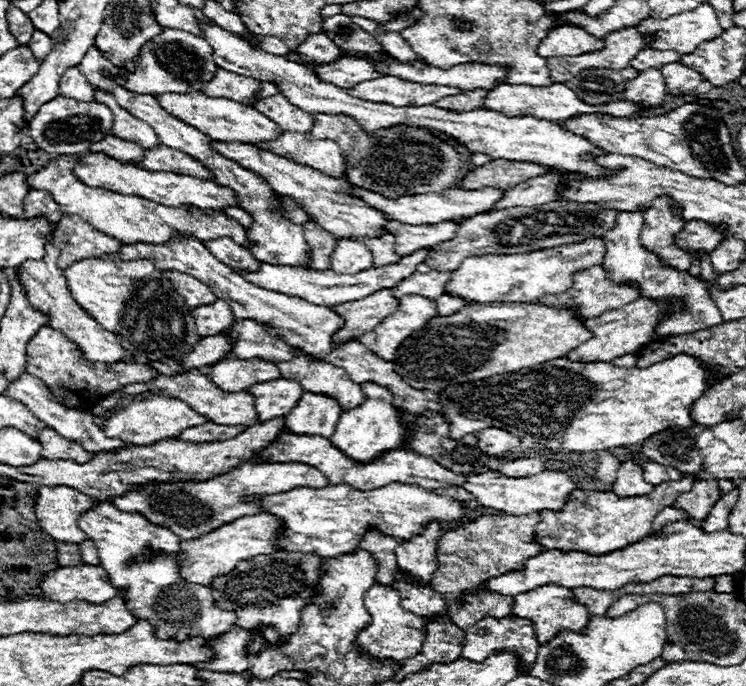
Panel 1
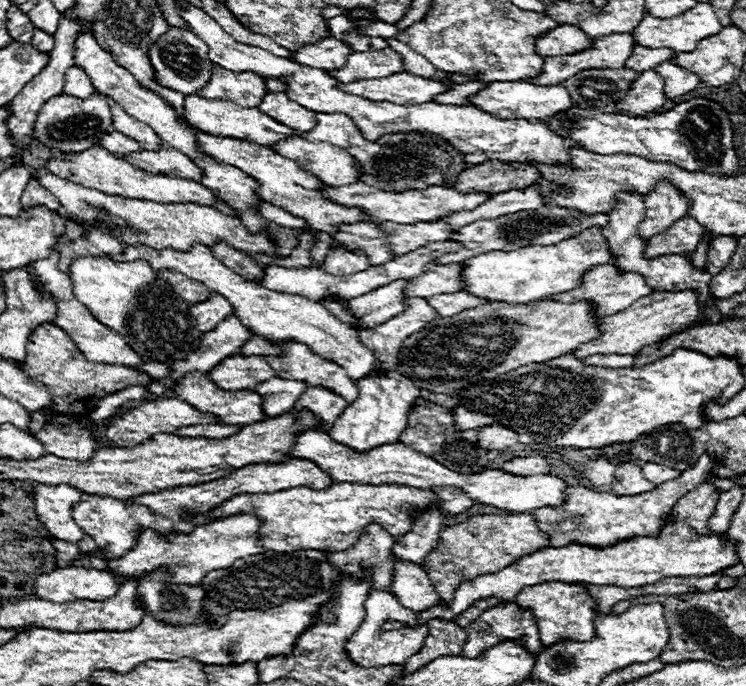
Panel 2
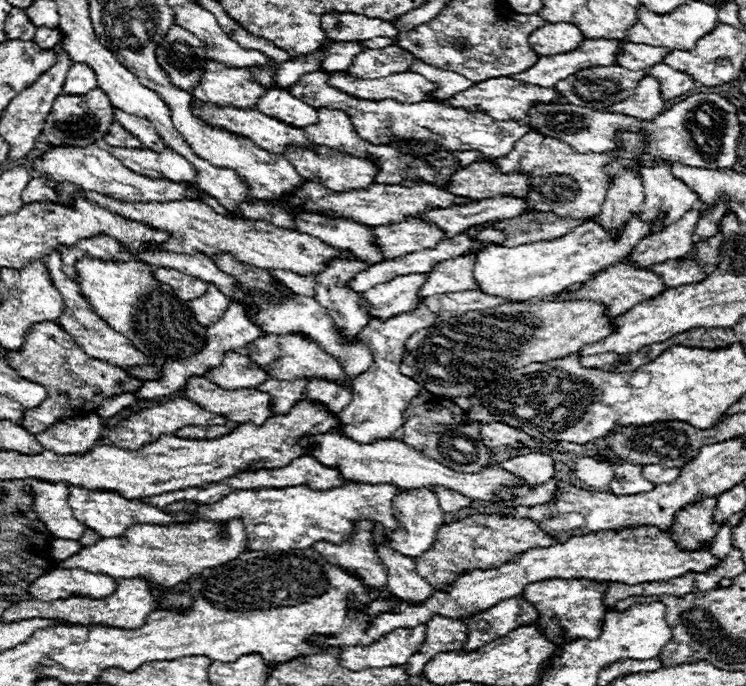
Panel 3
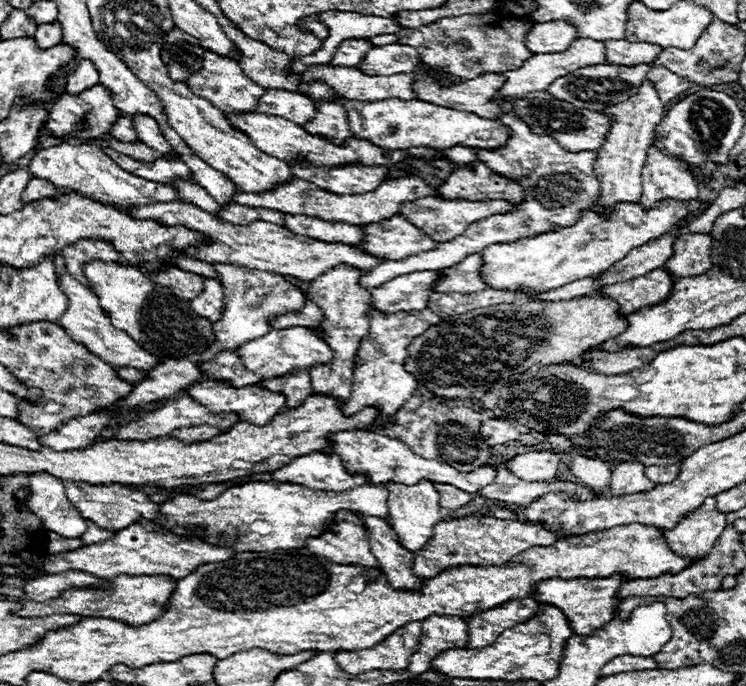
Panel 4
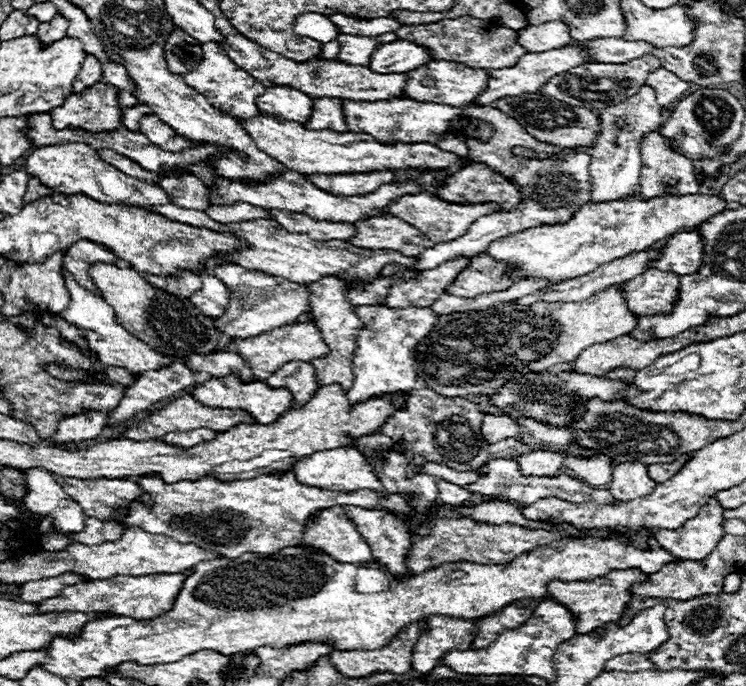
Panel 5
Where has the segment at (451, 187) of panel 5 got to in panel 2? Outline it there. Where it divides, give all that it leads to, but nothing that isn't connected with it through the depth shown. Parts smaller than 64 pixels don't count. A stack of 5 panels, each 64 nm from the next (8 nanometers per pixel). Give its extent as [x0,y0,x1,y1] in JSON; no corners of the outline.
[454,160,540,192]

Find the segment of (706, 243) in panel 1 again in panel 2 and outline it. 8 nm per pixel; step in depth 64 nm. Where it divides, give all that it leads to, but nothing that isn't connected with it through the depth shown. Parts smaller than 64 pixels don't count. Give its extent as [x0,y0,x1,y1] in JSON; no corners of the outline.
[646,216,708,258]

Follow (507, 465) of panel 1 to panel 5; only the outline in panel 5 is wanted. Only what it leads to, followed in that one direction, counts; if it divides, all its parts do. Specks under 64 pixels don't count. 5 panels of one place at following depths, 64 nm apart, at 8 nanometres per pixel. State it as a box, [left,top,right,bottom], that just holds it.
[516,450,562,476]

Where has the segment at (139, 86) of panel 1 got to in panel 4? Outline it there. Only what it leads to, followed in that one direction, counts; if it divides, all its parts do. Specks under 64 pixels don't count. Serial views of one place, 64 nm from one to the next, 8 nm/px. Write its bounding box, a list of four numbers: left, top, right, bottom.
[162,28,204,82]

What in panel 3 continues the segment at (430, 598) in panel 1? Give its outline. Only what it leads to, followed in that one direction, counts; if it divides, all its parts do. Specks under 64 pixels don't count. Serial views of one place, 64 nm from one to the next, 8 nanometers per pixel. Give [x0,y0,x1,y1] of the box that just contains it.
[378,546,434,604]

